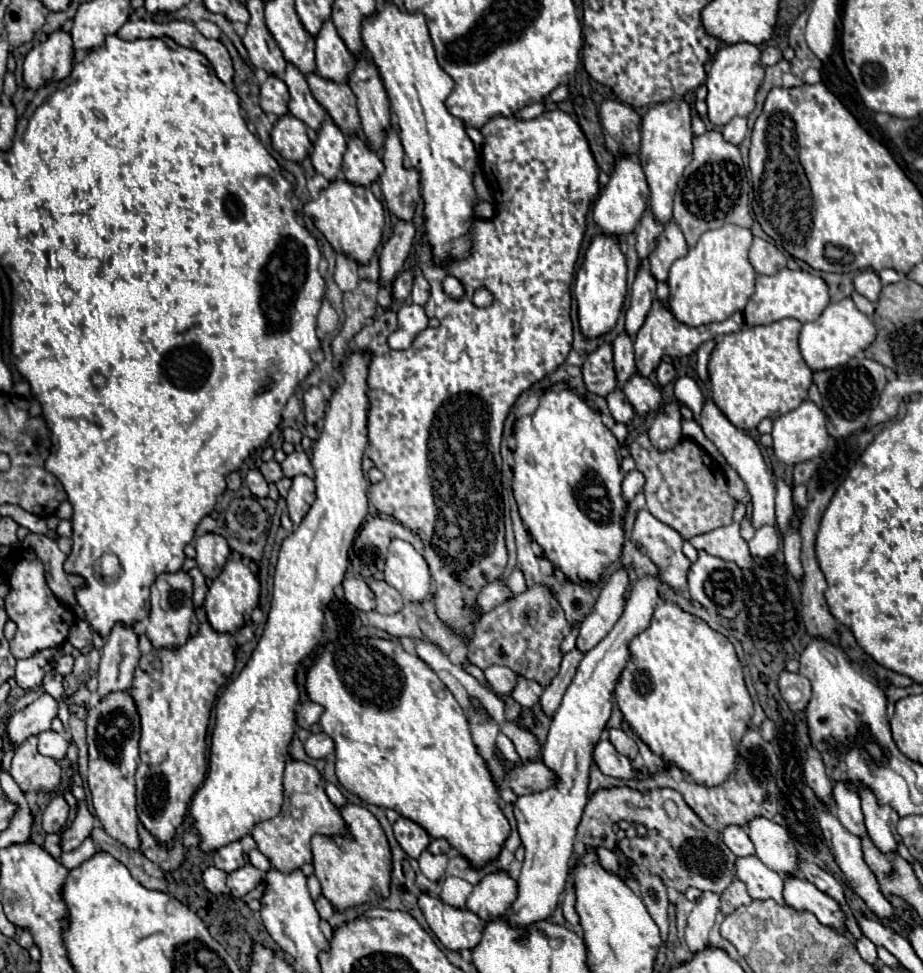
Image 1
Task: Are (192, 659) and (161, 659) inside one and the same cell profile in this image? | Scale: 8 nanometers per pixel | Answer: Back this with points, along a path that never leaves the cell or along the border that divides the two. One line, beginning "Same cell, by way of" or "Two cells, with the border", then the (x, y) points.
Same cell, by way of (176, 659)

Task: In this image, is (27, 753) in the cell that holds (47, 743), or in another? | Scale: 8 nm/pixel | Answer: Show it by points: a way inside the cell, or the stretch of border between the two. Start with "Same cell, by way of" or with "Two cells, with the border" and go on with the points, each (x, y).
Two cells, with the border (38, 735), (38, 750), (44, 756), (49, 756), (50, 758), (54, 758), (54, 760), (59, 761)

